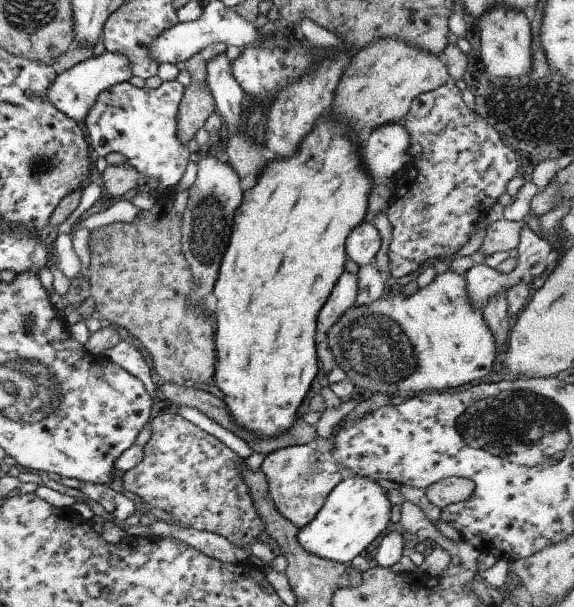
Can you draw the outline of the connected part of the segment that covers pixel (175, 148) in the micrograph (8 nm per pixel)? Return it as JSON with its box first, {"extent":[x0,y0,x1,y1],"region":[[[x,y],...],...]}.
{"extent":[82,80,189,190],"region":[[[177,80],[161,82],[156,88],[137,88],[121,82],[104,89],[82,121],[89,145],[98,157],[111,152],[121,154],[141,178],[155,179],[158,190],[175,185],[183,175],[189,155],[188,147],[175,135],[176,113],[183,90]]]}

